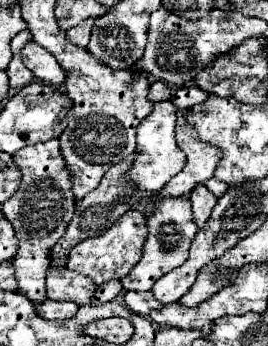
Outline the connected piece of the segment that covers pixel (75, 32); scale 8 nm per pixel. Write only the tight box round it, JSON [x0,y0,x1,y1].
[68,19,96,48]

